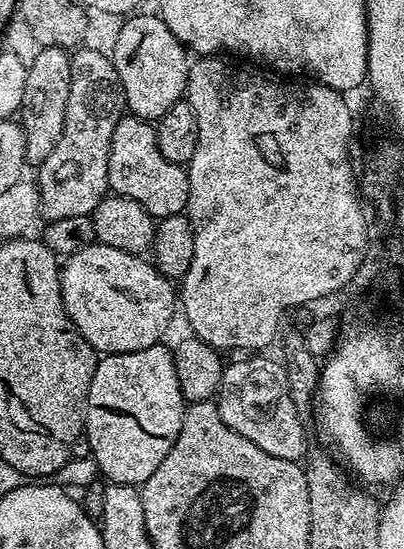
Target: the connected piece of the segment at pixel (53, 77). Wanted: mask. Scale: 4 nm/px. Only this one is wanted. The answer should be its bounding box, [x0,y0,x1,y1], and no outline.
[18,51,72,166]

